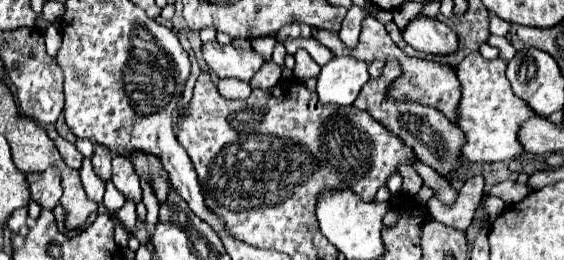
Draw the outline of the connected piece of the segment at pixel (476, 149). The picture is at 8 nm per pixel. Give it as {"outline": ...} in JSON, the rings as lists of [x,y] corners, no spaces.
{"outline":[[[479,52],[465,56],[463,62],[457,66],[457,78],[461,82],[457,126],[467,138],[465,146],[461,148],[461,156],[469,162],[501,162],[517,158],[525,152],[523,144],[519,142],[519,130],[529,118],[535,116],[535,112],[525,100],[513,94],[505,70],[505,60],[485,60]]]}

